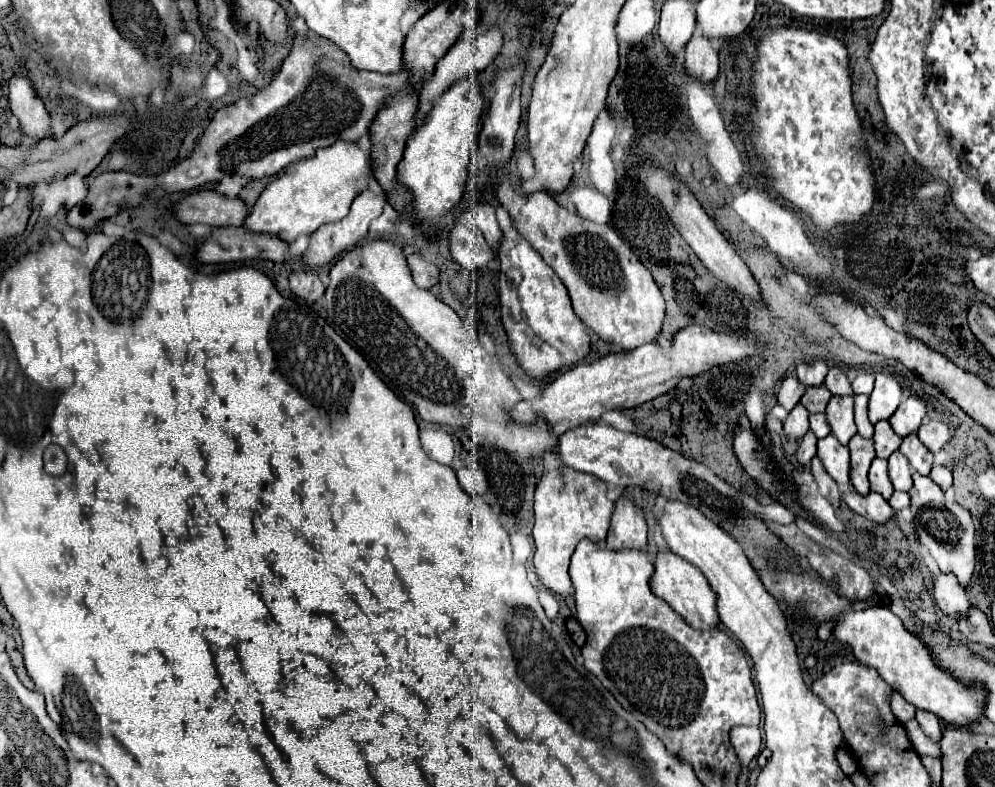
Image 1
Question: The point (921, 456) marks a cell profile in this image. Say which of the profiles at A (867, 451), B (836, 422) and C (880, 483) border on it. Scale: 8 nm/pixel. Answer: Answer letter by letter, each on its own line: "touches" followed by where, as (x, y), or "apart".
A: apart
B: apart
C: apart

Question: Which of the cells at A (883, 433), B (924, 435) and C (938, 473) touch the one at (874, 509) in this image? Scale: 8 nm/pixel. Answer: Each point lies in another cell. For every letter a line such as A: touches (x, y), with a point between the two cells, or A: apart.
A: apart
B: apart
C: apart

